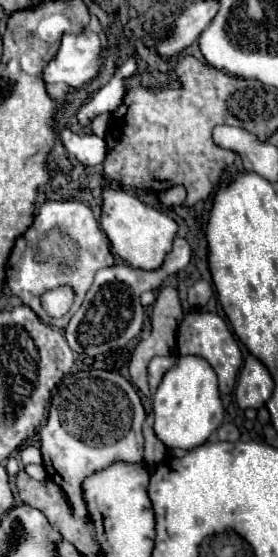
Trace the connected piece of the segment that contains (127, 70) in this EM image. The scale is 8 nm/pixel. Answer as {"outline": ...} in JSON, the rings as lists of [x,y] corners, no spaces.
{"outline":[[[130,57],[122,63],[122,67],[116,69],[116,73],[112,75],[112,79],[98,91],[92,95],[92,99],[88,103],[84,103],[80,107],[80,111],[76,113],[76,119],[82,127],[90,127],[90,123],[106,113],[106,111],[116,111],[122,101],[124,101],[124,95],[126,95],[126,81],[132,79],[138,71],[138,63],[136,63],[136,57]]]}

